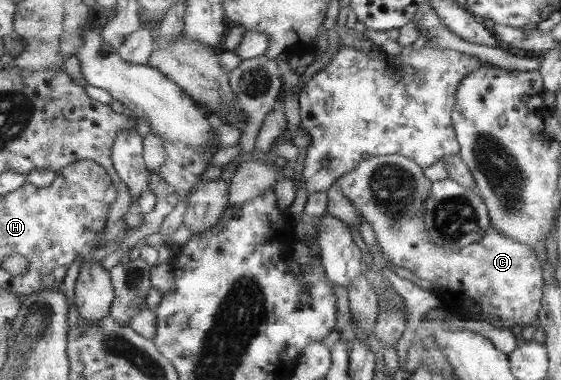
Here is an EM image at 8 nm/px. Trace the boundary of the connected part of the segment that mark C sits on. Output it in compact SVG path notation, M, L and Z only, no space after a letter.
M396 153L370 156L337 182L374 227L383 255L416 277L434 281L450 316L479 319L516 329L537 324L544 302L545 282L542 277L544 268L534 247L510 239L504 231L492 225L479 242L465 248L448 251L432 241L425 215L434 181L413 159Z

